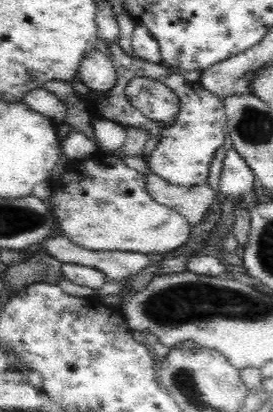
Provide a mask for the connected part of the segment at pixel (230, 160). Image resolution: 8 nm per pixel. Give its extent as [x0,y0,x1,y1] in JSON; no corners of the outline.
[220,145,255,197]

